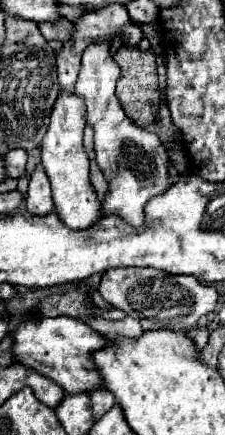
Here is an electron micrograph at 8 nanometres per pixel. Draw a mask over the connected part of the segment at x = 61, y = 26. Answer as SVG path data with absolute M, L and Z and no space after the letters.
M61 20L57 22L57 26L49 26L49 24L39 24L41 34L45 36L45 40L59 40L59 42L67 42L69 38L73 38L75 34L75 24L69 20Z

